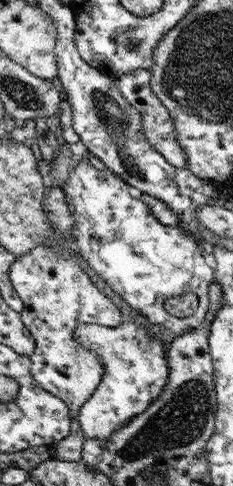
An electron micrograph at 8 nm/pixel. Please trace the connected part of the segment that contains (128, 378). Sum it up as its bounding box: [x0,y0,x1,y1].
[74,322,168,440]

